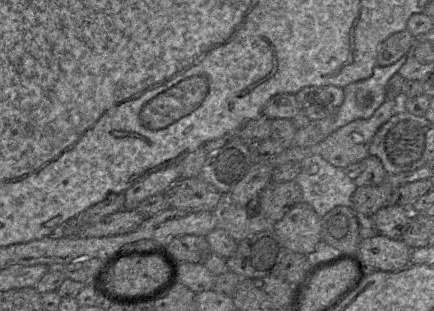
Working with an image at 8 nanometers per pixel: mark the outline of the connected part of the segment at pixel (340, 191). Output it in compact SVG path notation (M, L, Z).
M312 155L301 161L301 171L295 181L301 188L302 201L309 204L320 217L337 206L353 207L353 195L358 186L344 169L332 165L320 155Z

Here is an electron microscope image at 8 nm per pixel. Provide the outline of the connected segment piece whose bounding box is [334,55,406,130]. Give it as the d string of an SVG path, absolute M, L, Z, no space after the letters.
M406 55L389 66L376 66L372 75L343 88L344 101L334 112L334 130L358 119L368 119L386 100L386 85L405 63Z

